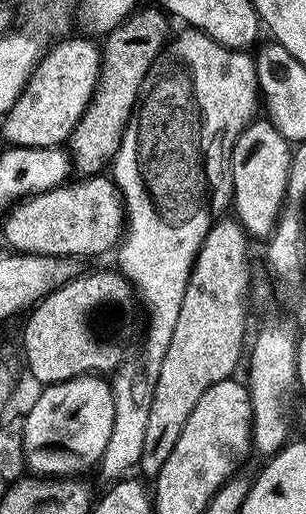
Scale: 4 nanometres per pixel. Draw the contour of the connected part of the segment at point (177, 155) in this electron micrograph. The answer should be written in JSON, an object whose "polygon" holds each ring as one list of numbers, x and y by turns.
{"polygon":[[184,27,181,30,160,50,146,79,142,79,140,98,122,135,122,143,110,162,110,176,120,191,126,214,122,240,114,256,120,264,117,265,119,272,132,282,143,308,144,305,148,308,148,330,144,333,144,346,136,362,128,369,128,377,111,382,114,423,106,451,102,451,98,462,98,470,108,483,123,478,127,469,135,470,139,466,158,371,162,371,166,347,170,347,174,326,178,324,178,311,182,311,182,299,186,295,196,252,208,234,213,218,229,208,232,199,232,148,241,130,258,113,258,84,253,54,243,49,222,47,222,43,210,39,201,29]]}

